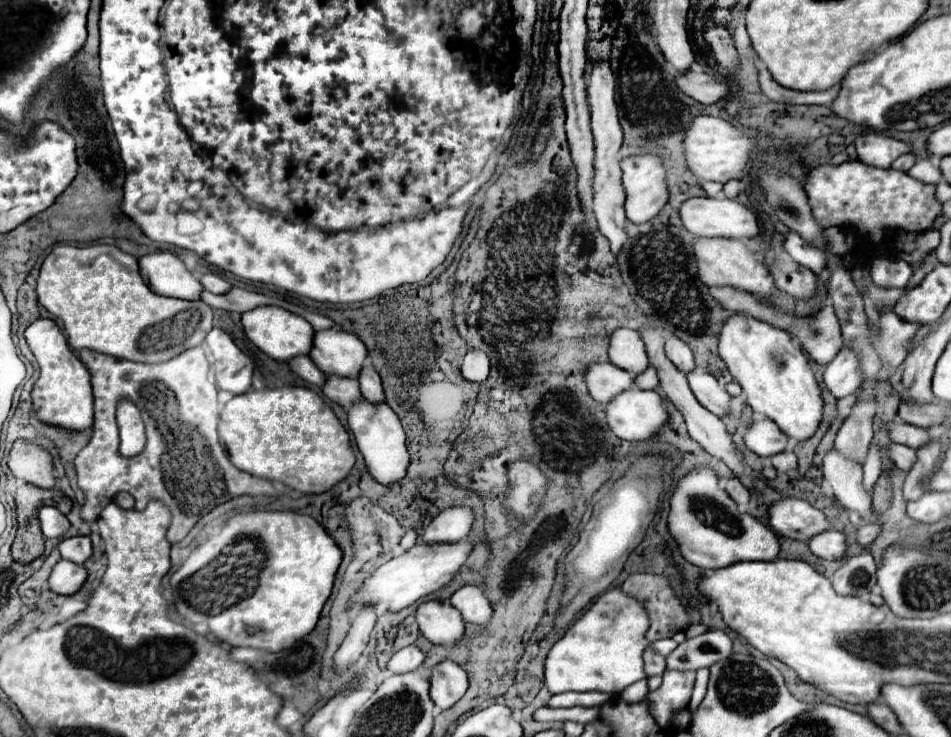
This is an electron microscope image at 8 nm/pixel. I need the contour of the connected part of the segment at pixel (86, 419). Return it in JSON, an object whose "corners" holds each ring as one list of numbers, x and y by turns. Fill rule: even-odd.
{"corners":[[37,319,25,329,25,339,41,367,41,375,31,391,35,419,53,427,69,429,69,431,91,429,93,427,93,393,91,393,89,371,79,361,79,357,75,357,73,351,69,349,61,329,51,319]]}

